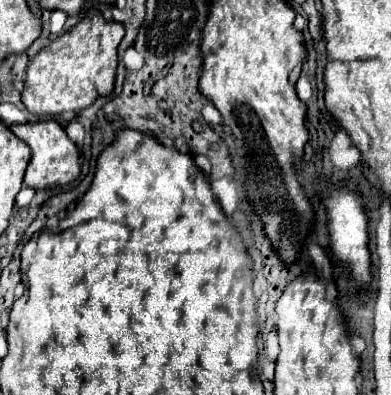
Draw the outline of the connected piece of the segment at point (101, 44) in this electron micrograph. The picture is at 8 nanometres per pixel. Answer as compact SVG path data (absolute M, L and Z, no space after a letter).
M91 10L77 26L61 34L41 48L29 62L21 100L31 114L79 114L91 106L97 96L110 95L114 90L117 70L117 46L125 34L121 22L107 22L99 10Z

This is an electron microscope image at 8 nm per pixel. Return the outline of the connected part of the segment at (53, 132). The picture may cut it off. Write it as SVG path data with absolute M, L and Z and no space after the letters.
M41 120L41 122L27 122L27 124L15 124L11 126L11 132L19 136L29 148L31 148L31 162L25 172L25 184L31 188L53 188L53 186L65 186L77 180L81 174L79 164L79 150L69 140L63 126L55 120Z

